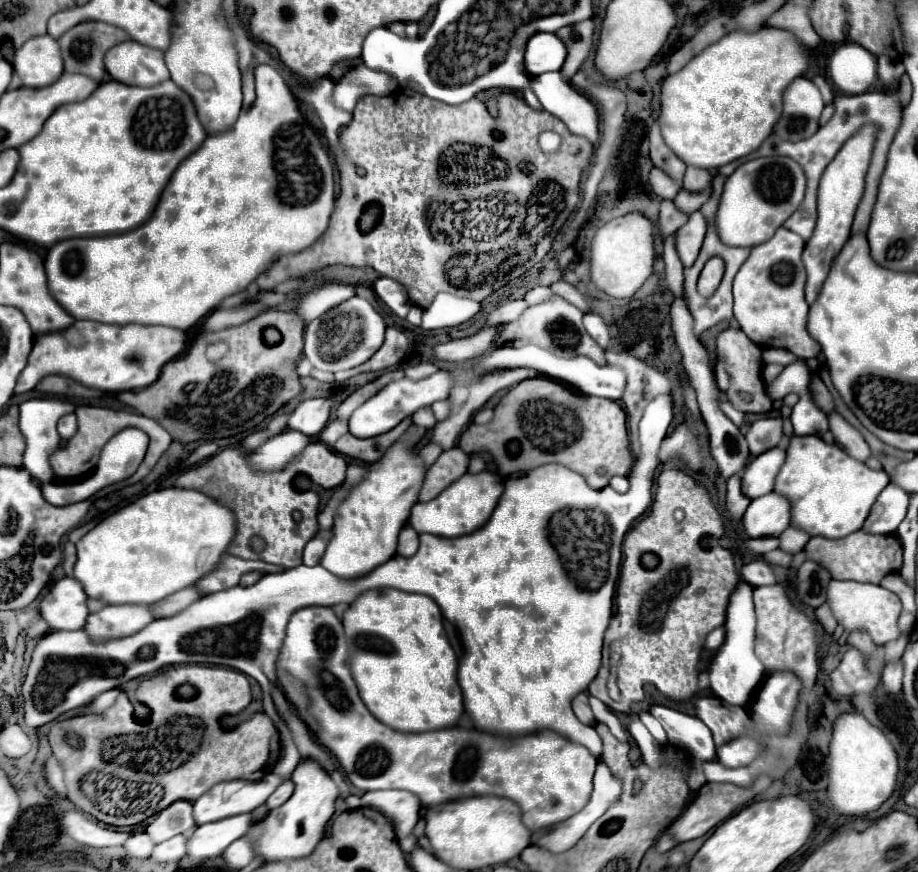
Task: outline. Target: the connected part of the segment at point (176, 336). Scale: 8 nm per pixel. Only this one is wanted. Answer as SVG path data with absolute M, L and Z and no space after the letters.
M77 320L67 330L35 338L29 362L17 380L15 394L33 390L39 378L45 378L47 374L63 374L87 388L95 388L107 394L141 390L153 384L163 364L181 354L185 346L187 346L187 332L175 328L141 326L141 324L115 326L91 320Z

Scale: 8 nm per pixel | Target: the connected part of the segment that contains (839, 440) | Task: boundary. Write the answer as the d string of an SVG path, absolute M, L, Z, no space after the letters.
M837 412L829 414L829 426L835 436L835 444L839 448L843 448L847 454L851 454L851 458L865 462L871 456L869 444L863 440L861 432L855 430L851 424L847 424Z

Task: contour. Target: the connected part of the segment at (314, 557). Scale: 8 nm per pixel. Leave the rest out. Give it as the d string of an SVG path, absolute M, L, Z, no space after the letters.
M325 532L325 534L317 534L307 546L305 546L305 552L303 552L303 564L307 566L315 566L321 562L321 556L325 552L325 546L331 538L331 532Z

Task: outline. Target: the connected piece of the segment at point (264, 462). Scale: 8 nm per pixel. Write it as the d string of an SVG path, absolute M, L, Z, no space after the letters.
M285 430L273 438L269 438L267 444L259 446L259 450L253 450L249 454L249 464L255 470L281 470L291 458L299 456L303 448L307 448L311 442L309 436L293 430Z

